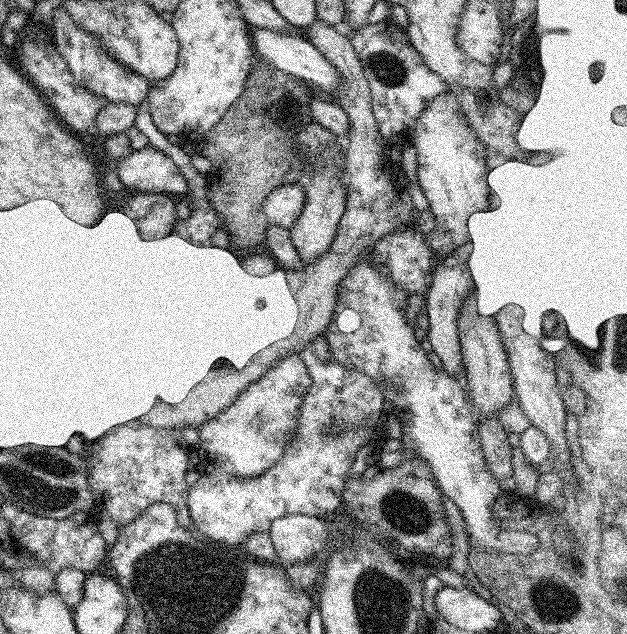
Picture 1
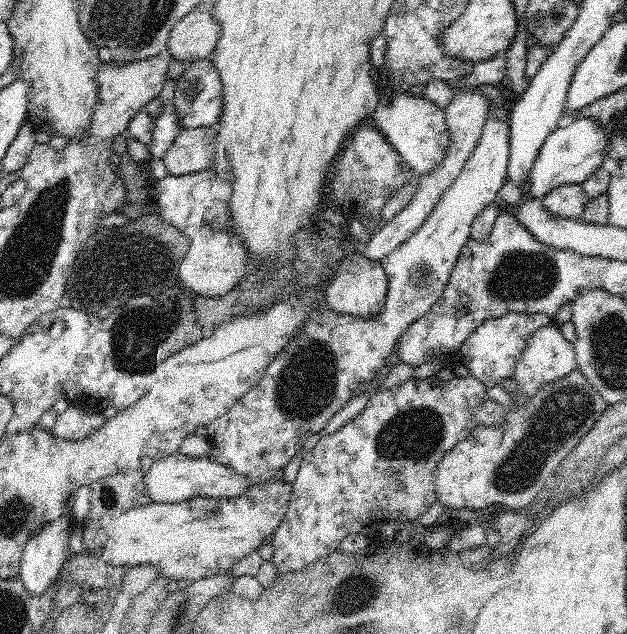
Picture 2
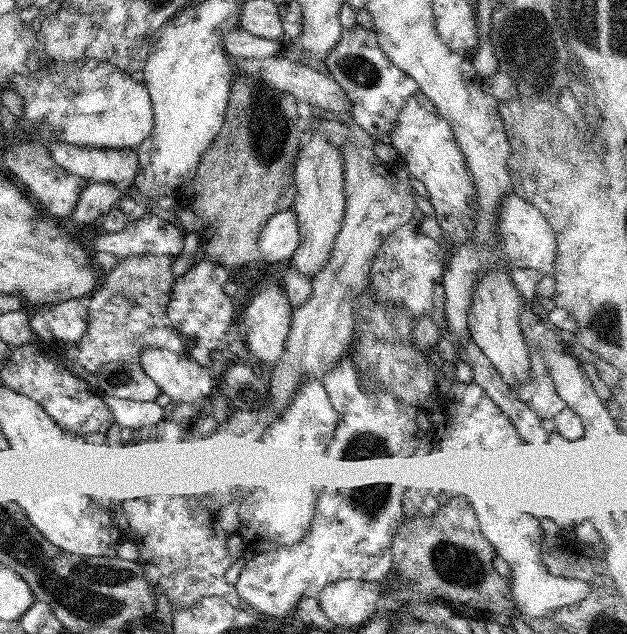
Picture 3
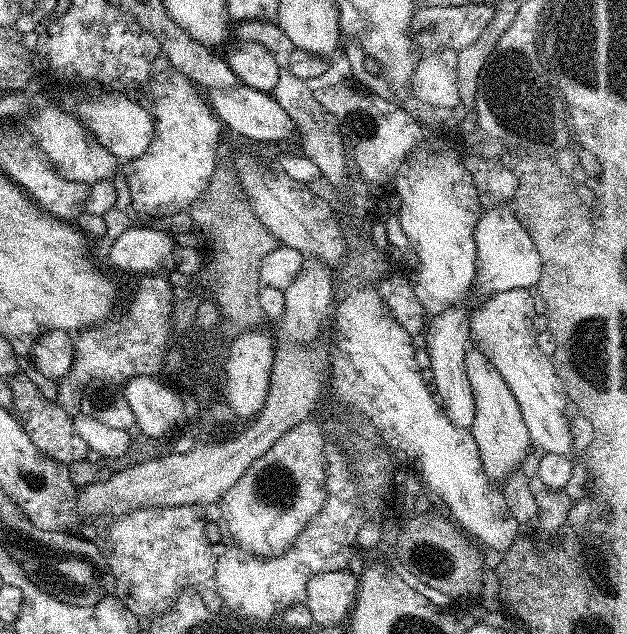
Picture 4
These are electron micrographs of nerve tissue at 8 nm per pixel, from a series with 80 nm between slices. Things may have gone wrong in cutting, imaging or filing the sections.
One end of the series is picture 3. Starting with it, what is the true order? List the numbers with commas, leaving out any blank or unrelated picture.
3, 1, 4, 2

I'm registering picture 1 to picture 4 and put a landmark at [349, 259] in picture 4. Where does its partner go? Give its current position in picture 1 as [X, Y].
[359, 204]

